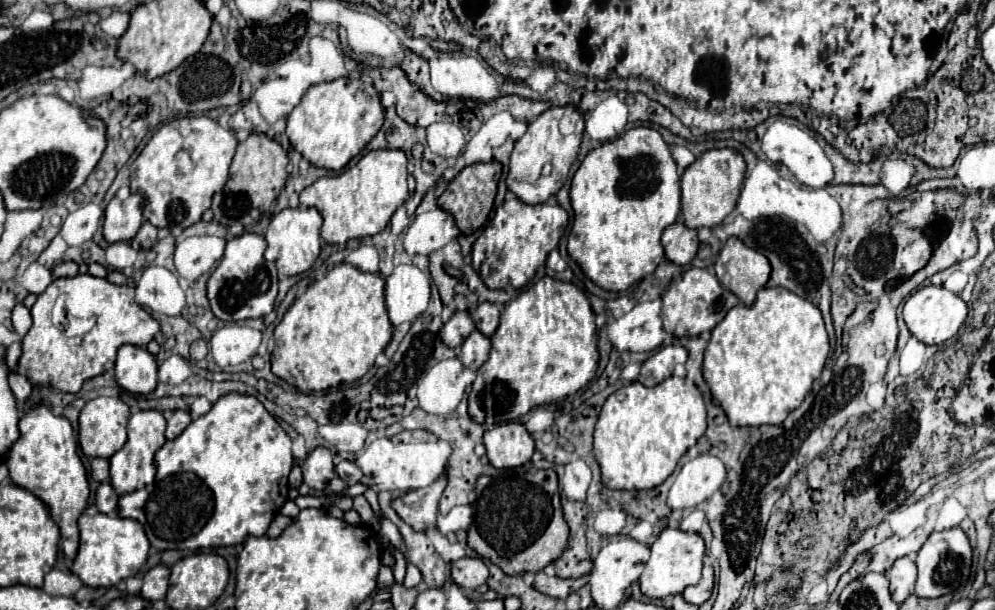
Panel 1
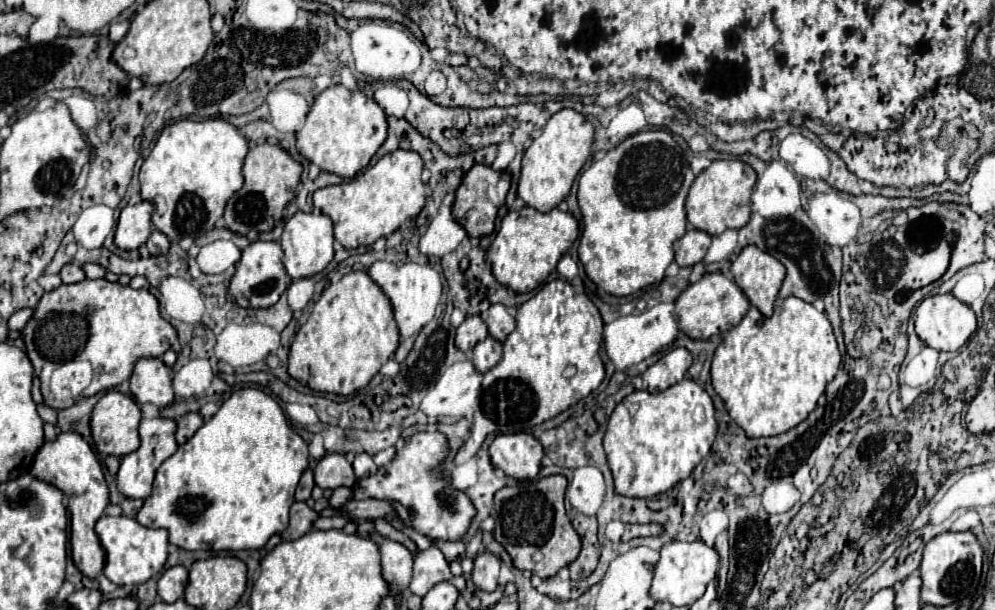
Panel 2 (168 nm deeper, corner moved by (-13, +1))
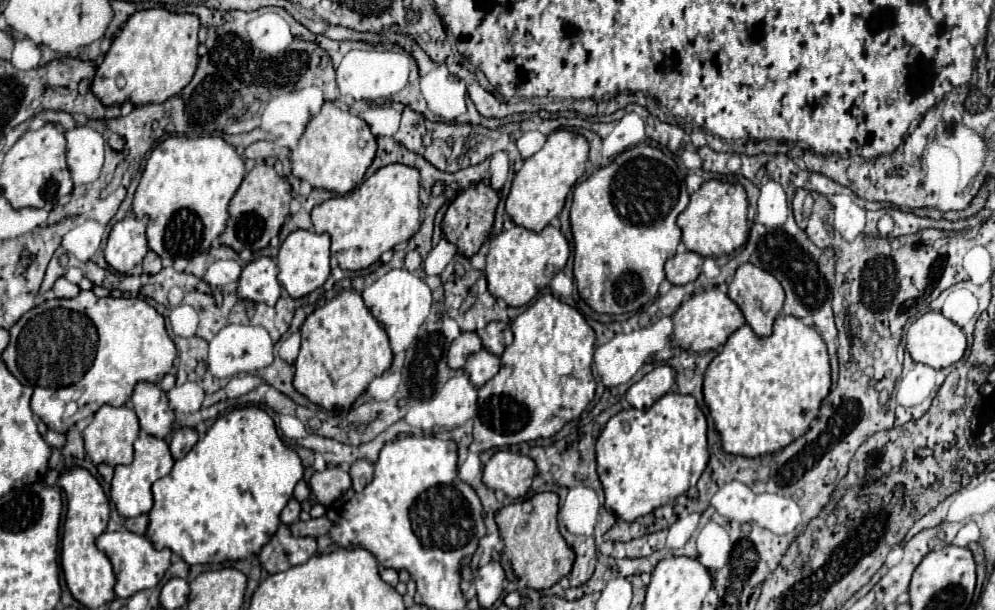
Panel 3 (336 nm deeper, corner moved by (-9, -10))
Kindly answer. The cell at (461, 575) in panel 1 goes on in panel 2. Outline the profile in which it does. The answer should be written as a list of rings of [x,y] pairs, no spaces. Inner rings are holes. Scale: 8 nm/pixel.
[[[482,553],[474,559],[474,573],[472,581],[482,591],[494,591],[498,587],[498,575],[500,575],[500,559],[492,553]]]

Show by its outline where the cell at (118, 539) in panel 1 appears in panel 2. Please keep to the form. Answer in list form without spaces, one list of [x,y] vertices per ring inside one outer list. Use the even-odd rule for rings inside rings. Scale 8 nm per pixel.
[[[103,513],[96,523],[96,533],[106,549],[104,575],[116,585],[140,585],[162,571],[168,559],[168,533],[166,529],[146,529],[136,519],[124,514],[111,516]]]

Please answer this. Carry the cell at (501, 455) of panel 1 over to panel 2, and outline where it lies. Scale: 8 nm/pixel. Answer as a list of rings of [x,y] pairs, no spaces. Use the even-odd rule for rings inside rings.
[[[528,433],[498,435],[490,445],[490,461],[508,477],[518,481],[534,479],[540,471],[544,449],[538,439]]]

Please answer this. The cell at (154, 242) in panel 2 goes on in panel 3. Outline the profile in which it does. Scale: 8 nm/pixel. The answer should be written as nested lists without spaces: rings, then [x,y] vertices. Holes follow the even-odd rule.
[[[150,250],[150,252],[146,254],[146,258],[144,258],[142,266],[144,266],[144,272],[146,272],[146,274],[158,274],[158,272],[162,270],[160,256],[158,256],[156,252],[152,252],[152,250]]]

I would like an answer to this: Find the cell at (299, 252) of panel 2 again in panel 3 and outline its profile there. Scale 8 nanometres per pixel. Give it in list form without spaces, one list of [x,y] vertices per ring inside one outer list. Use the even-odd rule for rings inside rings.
[[[294,230],[282,242],[276,256],[278,264],[278,282],[292,298],[302,298],[312,290],[320,288],[330,274],[330,236],[316,234],[312,230]]]

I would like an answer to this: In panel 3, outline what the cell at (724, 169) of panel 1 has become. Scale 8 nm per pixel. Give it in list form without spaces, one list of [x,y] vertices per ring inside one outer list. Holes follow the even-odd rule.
[[[722,180],[704,182],[694,194],[690,194],[690,204],[678,216],[678,226],[682,230],[682,242],[688,250],[700,256],[724,256],[740,250],[748,238],[746,220],[746,190],[742,184],[730,184]]]

